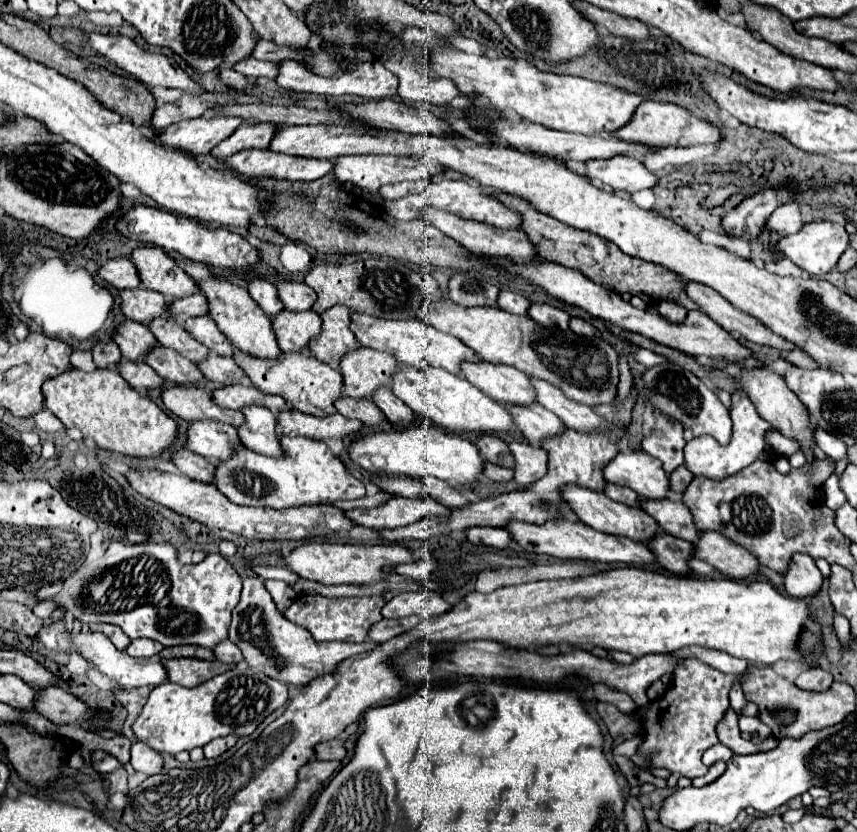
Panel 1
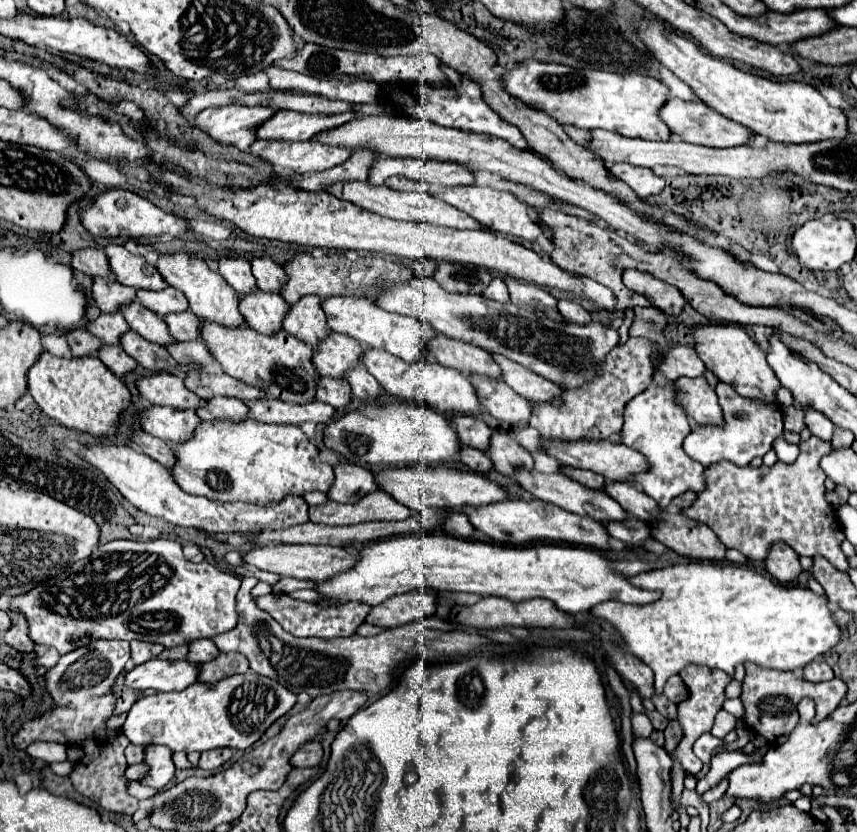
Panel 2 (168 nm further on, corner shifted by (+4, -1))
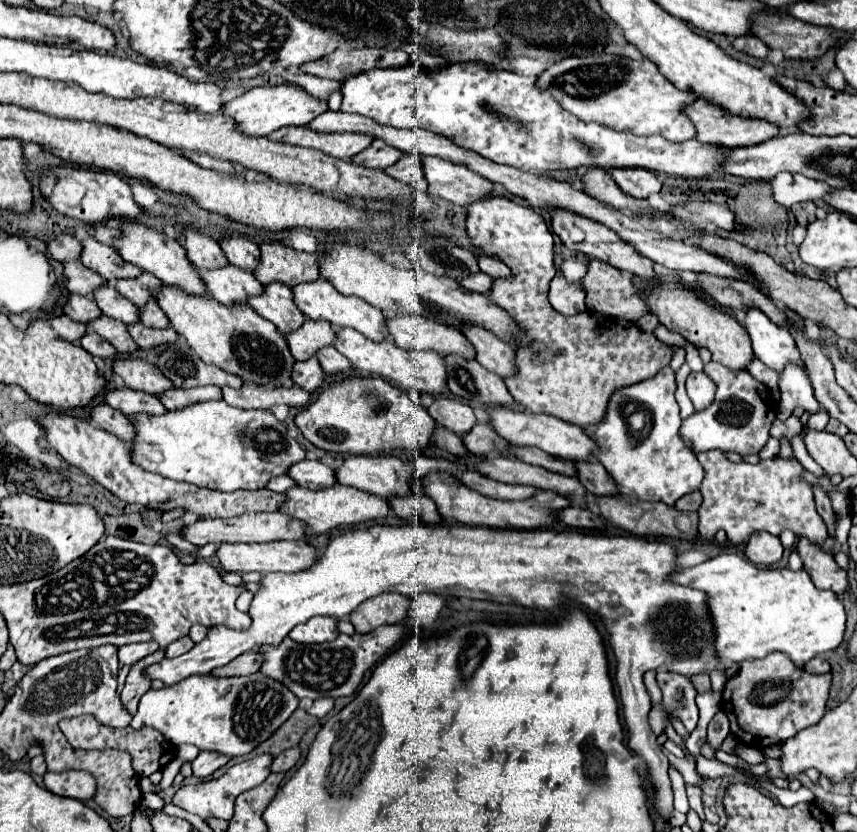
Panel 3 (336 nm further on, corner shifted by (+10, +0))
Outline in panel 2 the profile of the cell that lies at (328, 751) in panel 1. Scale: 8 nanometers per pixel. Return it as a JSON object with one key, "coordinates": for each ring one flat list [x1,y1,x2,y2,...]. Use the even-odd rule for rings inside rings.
{"coordinates":[[309,741,299,747,299,751,291,757,291,767,317,767,323,757,323,749,319,741]]}

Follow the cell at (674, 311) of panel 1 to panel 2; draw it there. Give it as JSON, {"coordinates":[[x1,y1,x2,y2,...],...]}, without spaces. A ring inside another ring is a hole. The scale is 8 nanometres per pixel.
{"coordinates":[[625,269,623,283,629,289,639,291,643,297,647,297,657,309,661,309,667,315,677,317,683,311,685,299,679,293,679,289,675,289,675,285,669,285,665,281,655,279,651,273,637,271,637,269]]}

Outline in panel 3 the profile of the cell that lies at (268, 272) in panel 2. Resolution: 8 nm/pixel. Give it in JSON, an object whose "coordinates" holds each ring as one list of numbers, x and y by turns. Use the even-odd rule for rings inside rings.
{"coordinates":[[241,236,239,238,223,238,219,244,221,244,225,256,229,258,229,262,239,268,245,268,247,272,255,272,253,268,257,268,261,262,259,246]]}

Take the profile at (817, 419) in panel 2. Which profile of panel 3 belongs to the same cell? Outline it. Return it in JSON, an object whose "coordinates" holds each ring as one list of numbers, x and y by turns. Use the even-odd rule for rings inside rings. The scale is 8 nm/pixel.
{"coordinates":[[795,364,785,366,785,370,779,376,781,376,781,380,779,380,779,384,781,384,779,418,781,420,787,420,793,414,793,410,797,410,797,408,807,412,809,416,813,416,821,410,821,404,815,400,813,386,811,386,807,374,799,366,795,366]]}

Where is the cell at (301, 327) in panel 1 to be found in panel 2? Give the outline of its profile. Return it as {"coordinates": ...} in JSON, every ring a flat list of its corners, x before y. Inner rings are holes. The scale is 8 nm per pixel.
{"coordinates":[[257,289,255,293,239,295,239,311,245,323,259,333,277,333,281,331,283,315,287,313,287,303,277,293,267,293]]}

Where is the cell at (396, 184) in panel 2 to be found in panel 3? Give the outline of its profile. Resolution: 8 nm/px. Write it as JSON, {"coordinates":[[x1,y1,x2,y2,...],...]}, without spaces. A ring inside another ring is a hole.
{"coordinates":[[403,156,393,166,389,166,385,172,389,176,393,176,395,180,405,182,405,184,413,184,413,182,417,182,417,180,423,178,421,164,417,164,417,156]]}

